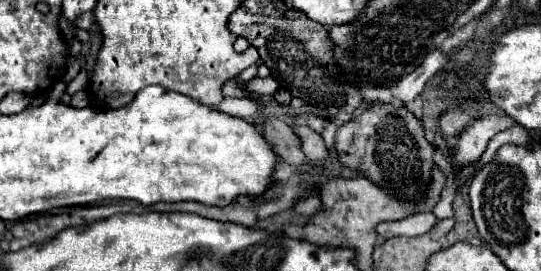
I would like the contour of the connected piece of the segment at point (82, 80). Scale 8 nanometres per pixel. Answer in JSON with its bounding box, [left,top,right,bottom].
[66,71,88,95]

